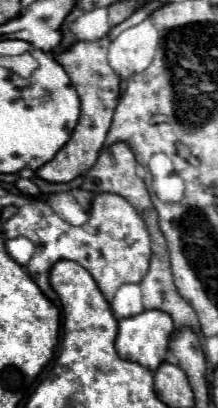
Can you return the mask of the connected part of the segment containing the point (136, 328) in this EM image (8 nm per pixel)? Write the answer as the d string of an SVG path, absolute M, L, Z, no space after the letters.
M145 310L119 322L115 348L121 358L157 370L165 362L173 320L163 310Z

